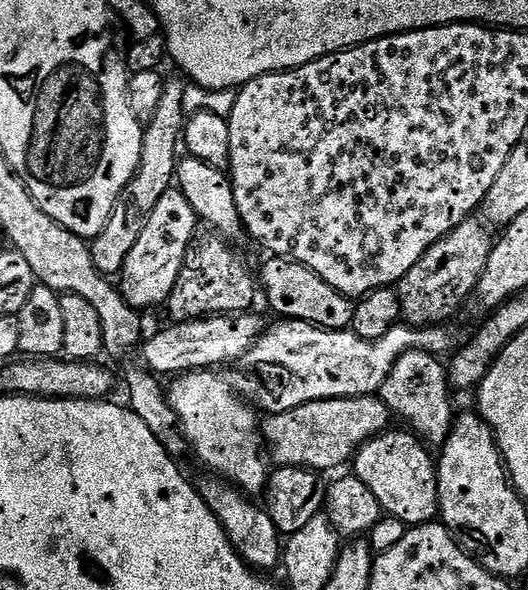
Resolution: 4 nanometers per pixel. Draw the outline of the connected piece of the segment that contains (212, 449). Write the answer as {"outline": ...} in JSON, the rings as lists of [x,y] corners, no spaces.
{"outline":[[[201,370],[177,375],[171,381],[172,388],[170,384],[166,392],[168,405],[174,410],[176,423],[184,433],[190,452],[212,471],[209,473],[245,494],[263,493],[268,486],[270,460],[262,439],[261,421],[256,421],[257,409],[240,400],[231,382],[220,374],[216,370]]]}

